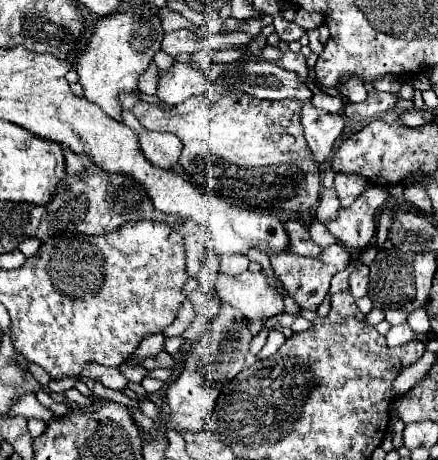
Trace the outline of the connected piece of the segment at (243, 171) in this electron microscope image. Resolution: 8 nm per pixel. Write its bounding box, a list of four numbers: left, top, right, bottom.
[130,91,320,213]

